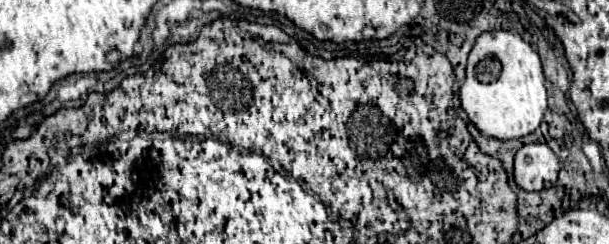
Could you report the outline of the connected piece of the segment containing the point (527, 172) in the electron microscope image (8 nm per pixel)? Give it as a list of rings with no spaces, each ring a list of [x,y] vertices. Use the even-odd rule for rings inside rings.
[[[527,143],[515,155],[515,183],[525,191],[543,191],[555,185],[559,159],[545,143]]]

